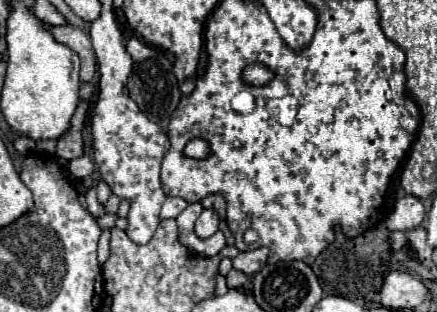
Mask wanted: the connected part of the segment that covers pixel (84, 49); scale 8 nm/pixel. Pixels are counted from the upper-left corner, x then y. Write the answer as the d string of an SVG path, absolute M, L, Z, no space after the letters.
M64 25L64 27L50 27L56 41L68 45L72 51L78 53L82 69L80 69L80 83L92 81L96 73L96 55L90 43L90 35L76 25Z

